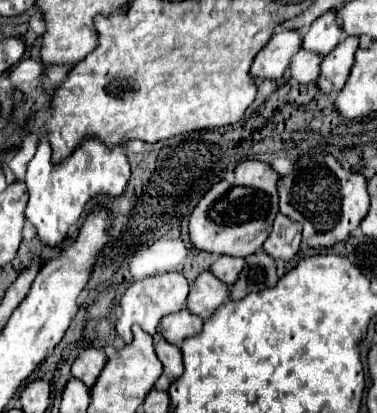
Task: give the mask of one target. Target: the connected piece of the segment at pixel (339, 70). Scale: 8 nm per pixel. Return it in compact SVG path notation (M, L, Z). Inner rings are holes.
M348 36L328 56L324 56L324 60L320 64L320 76L316 80L316 88L322 94L340 92L344 88L350 68L354 64L356 50L358 50L358 38Z

